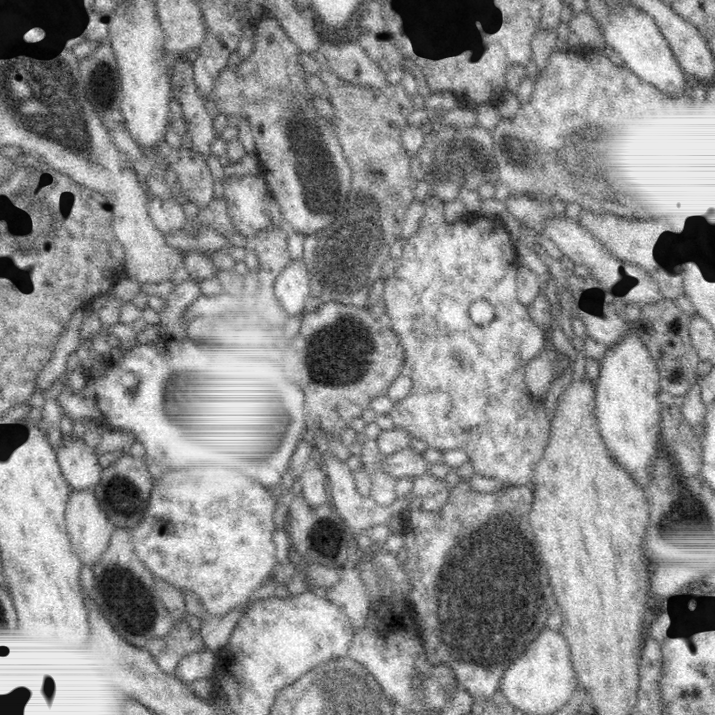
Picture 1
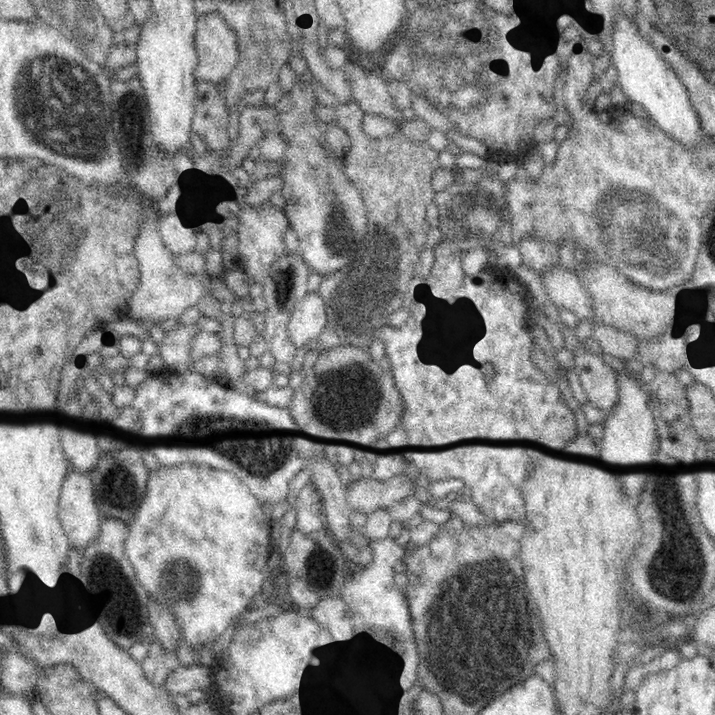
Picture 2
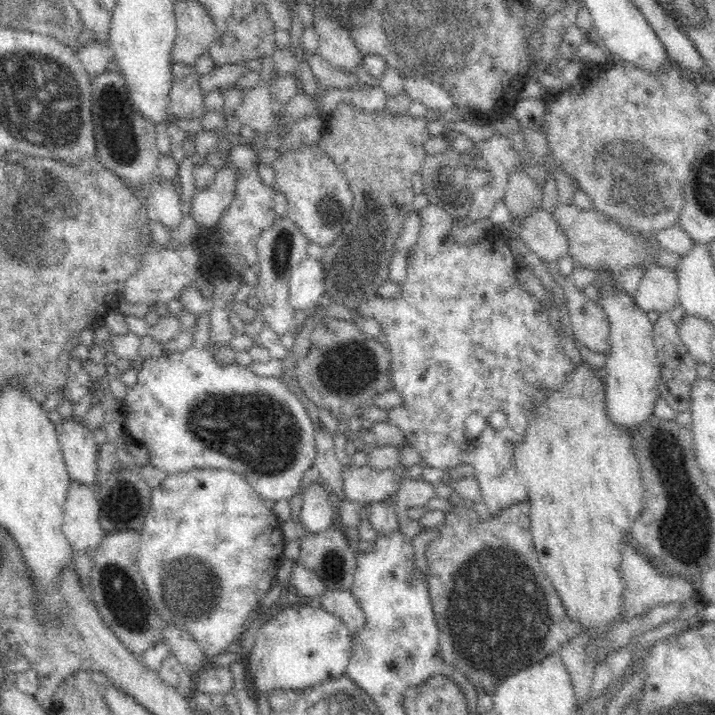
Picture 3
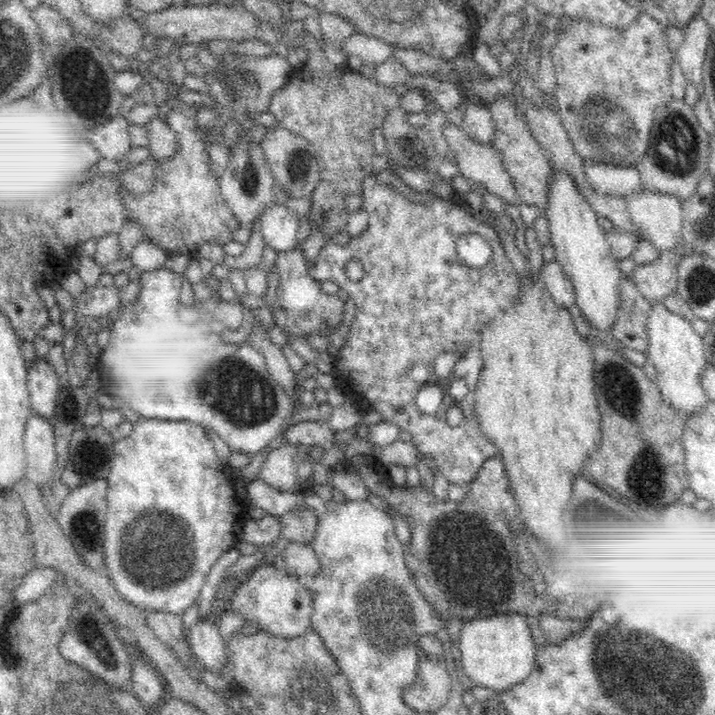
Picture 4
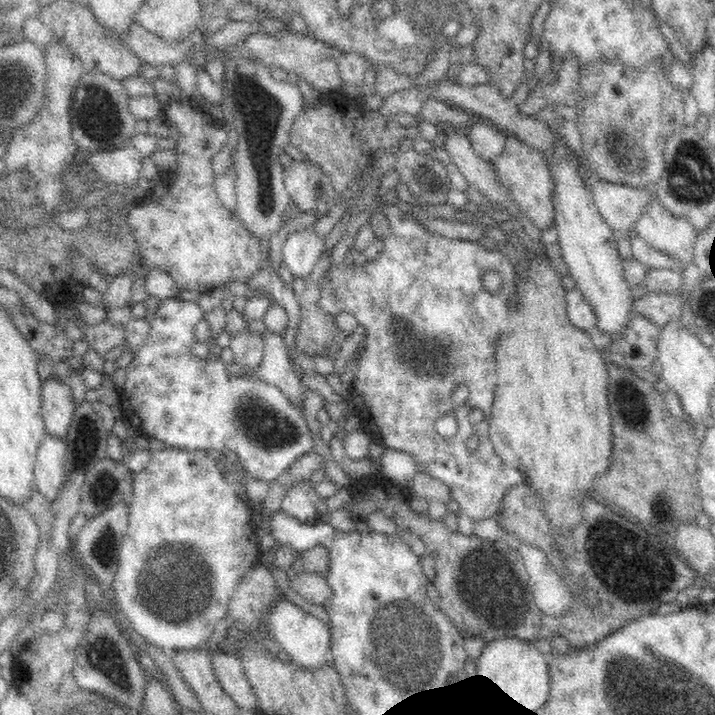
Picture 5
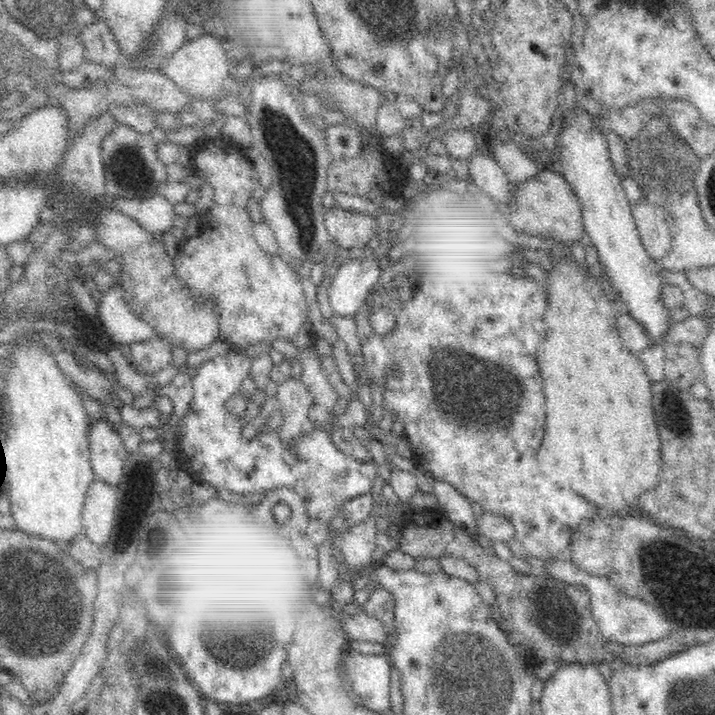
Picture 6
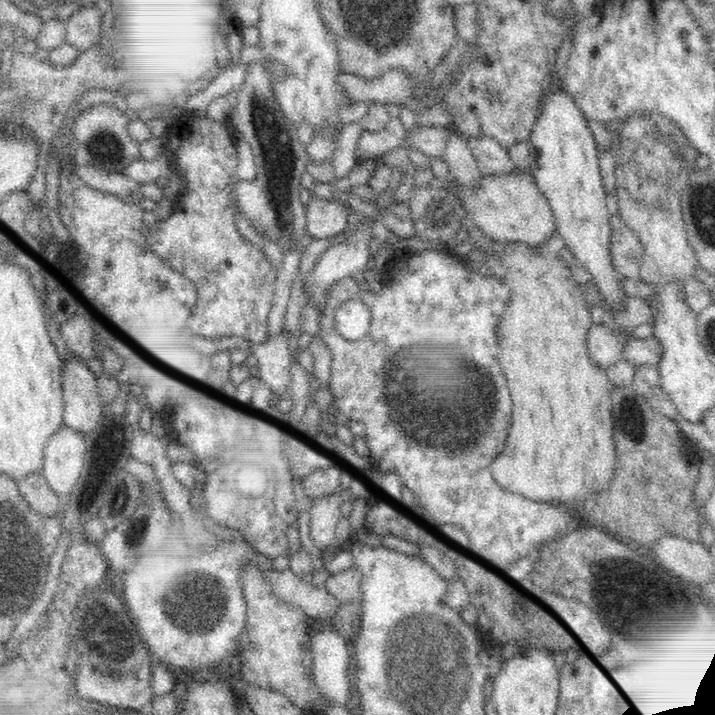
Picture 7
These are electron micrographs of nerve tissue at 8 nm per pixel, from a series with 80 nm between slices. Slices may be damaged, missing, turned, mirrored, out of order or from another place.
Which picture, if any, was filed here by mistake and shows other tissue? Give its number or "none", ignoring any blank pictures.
none

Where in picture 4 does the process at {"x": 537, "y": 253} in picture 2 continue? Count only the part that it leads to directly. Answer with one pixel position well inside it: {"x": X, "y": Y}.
{"x": 478, "y": 123}

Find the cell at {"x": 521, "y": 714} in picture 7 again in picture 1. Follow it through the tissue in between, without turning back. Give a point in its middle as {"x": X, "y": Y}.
{"x": 542, "y": 680}

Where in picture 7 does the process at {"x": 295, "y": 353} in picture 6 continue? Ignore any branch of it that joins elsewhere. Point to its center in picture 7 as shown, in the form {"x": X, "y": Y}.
{"x": 275, "y": 359}

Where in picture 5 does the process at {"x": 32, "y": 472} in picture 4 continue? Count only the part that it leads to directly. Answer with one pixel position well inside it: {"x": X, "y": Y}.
{"x": 48, "y": 462}

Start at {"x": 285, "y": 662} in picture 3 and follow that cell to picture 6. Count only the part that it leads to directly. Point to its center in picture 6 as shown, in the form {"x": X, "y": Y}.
{"x": 369, "y": 675}

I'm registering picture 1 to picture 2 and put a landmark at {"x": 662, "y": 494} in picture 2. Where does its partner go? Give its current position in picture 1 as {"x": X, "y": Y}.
{"x": 663, "y": 453}

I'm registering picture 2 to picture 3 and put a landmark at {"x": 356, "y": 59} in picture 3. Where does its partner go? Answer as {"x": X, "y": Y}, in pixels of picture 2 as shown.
{"x": 377, "y": 90}

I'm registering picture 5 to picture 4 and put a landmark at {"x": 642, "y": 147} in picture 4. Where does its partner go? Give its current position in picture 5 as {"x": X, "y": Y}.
{"x": 658, "y": 172}

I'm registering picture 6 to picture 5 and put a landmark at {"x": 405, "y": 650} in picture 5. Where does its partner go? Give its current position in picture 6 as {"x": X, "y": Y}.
{"x": 470, "y": 683}

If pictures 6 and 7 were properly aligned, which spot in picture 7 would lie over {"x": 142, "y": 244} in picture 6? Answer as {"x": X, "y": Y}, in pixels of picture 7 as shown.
{"x": 114, "y": 223}

